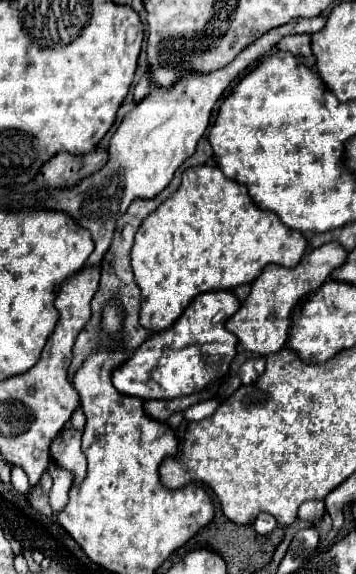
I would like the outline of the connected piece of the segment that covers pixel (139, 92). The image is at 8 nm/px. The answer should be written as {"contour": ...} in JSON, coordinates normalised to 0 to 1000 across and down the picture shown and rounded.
{"contour":[[[413,122],[402,129],[402,136],[390,139],[390,146],[379,150],[379,178],[407,171],[407,164],[419,164],[419,157],[424,157],[424,122]]]}

